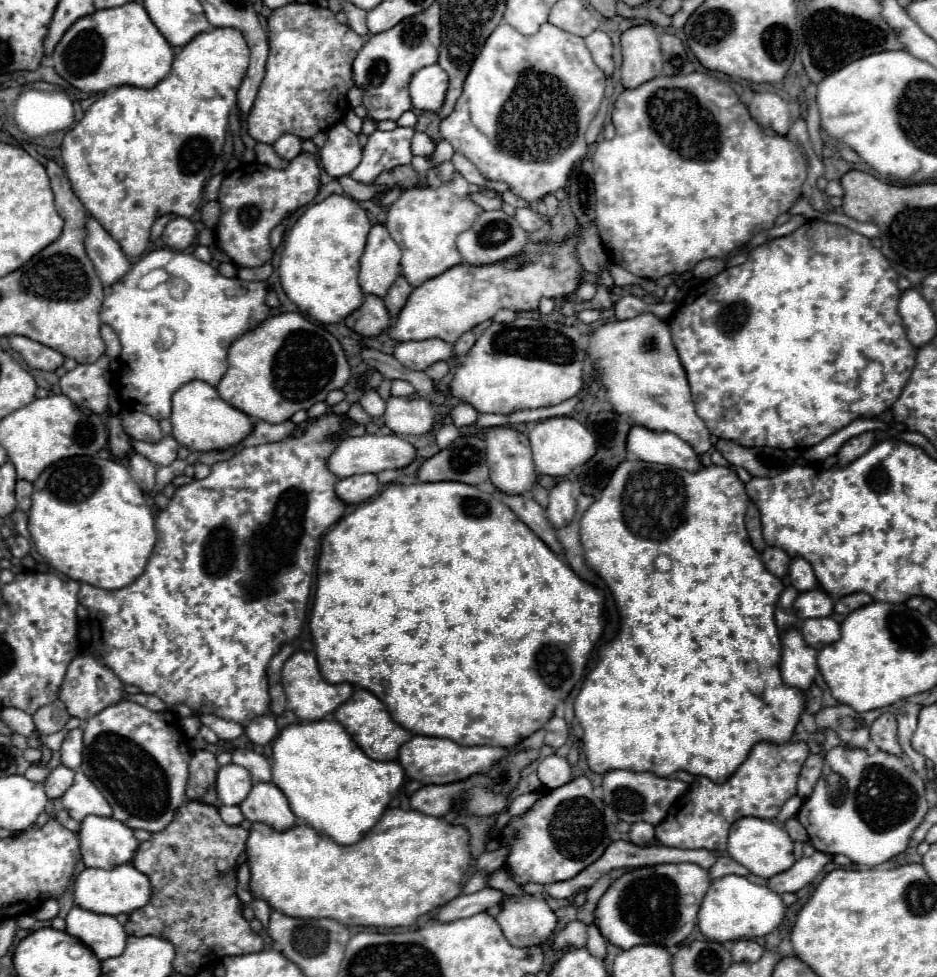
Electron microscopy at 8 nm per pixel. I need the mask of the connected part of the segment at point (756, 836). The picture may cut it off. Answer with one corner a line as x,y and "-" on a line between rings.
753,816
739,818
731,826
729,840
727,840
727,852
733,860
743,864
751,874
763,876
763,878
771,878
779,872
785,872
795,862
795,858
793,858
793,840
785,832
785,828
775,824
775,822
769,822
769,820
763,820
763,818
753,818

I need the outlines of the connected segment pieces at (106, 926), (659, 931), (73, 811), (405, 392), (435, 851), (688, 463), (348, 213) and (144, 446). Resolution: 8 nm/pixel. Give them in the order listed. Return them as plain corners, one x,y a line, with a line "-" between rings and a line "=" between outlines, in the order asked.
73,906
67,914
67,932
87,944
99,960
123,954
127,934
115,916
95,914
=
657,864
629,870
601,896
595,924
611,944
623,950
637,944
677,946
697,924
697,912
709,884
709,872
697,864
=
75,772
73,786
63,794
61,798
63,808
69,812
69,816
77,822
83,822
85,816
111,816
111,806
103,798
103,794
97,790
97,786
81,772
=
395,380
391,386
391,396
413,396
415,388
405,380
=
387,808
381,820
363,840
351,846
317,834
311,826
295,826
277,832
265,824
253,824
247,840
247,864
251,868
251,892
271,908
293,918
333,918
345,926
413,926
419,916
457,898
471,866
469,832
443,818
417,810
=
635,424
627,434
627,450
635,458
645,462
669,464
673,468
689,472
701,468
701,462
693,452
693,448
671,432
655,432
=
329,196
323,202
307,206
297,222
287,230
283,238
283,252
281,252
281,262
279,262
279,276
281,276
281,286
289,300
299,306
299,310
313,320
321,324
335,324
347,318
351,310
357,310
363,304
365,294
361,292
361,286
357,282
359,274
359,258
365,250
367,234
369,234
369,218
367,212
359,206
357,200
351,196
=
165,436
159,444
147,444
147,442
139,442
131,438
131,446
135,452
143,454
157,466
169,466
177,458
177,450
179,450
179,444
173,436

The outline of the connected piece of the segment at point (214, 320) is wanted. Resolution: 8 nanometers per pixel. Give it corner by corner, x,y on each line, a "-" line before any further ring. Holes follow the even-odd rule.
169,248
145,254
121,282
105,288
101,306
101,322
115,330
123,348
119,356
119,396
123,408
163,420
171,416
171,396
179,386
191,380
217,386
227,370
227,348
231,342
271,314
265,296
267,282
225,278
193,254
-
155,268
169,274
167,282
153,290
139,288
139,280

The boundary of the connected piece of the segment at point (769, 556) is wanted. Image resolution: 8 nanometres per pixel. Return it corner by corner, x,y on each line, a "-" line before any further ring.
767,548
761,554
761,560
767,566
767,570
771,570
771,574
783,578
787,574
787,566
789,566
791,558
781,548

